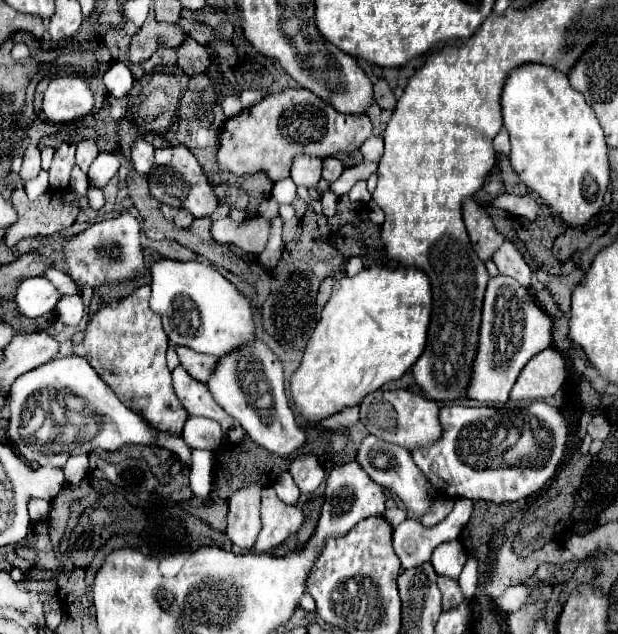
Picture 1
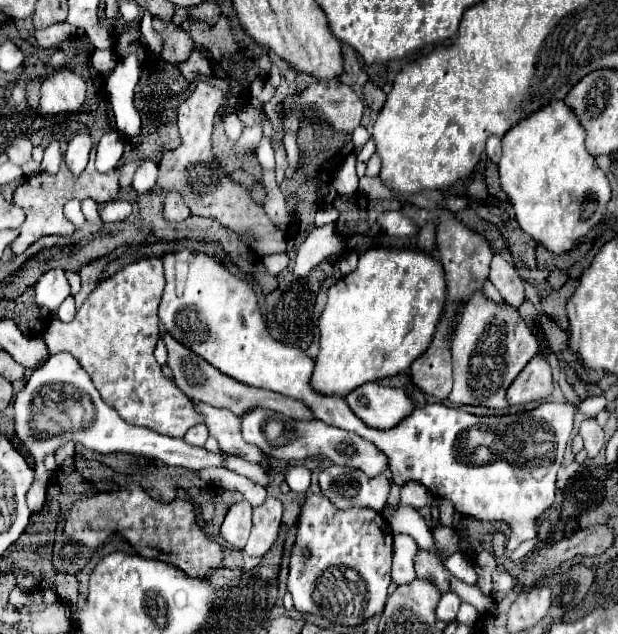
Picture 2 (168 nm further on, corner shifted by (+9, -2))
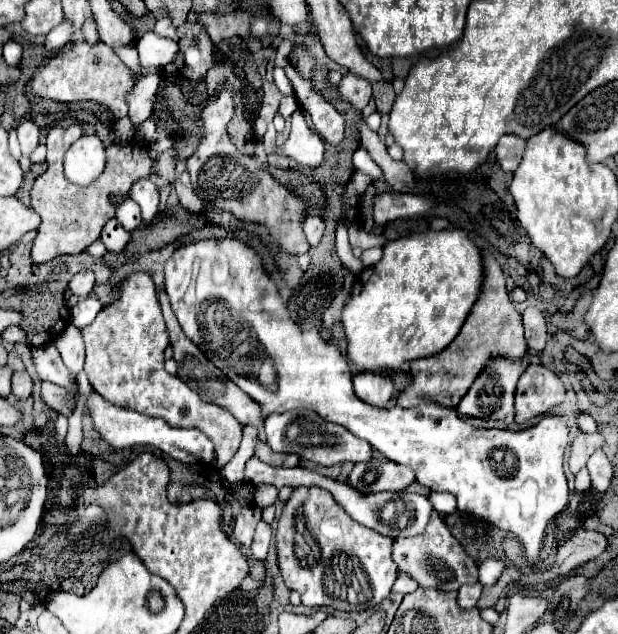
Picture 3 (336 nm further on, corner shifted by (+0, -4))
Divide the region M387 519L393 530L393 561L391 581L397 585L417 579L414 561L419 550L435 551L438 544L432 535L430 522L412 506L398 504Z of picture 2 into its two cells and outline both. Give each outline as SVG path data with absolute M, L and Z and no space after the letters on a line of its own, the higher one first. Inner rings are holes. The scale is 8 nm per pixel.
M398 504L393 509L393 513L387 519L393 533L409 534L410 537L414 538L421 550L438 550L438 544L431 532L430 522L428 522L427 518L426 522L424 522L424 518L420 516L422 512L410 505Z
M393 533L391 581L402 585L417 579L414 561L419 550L421 550L420 547L409 534Z

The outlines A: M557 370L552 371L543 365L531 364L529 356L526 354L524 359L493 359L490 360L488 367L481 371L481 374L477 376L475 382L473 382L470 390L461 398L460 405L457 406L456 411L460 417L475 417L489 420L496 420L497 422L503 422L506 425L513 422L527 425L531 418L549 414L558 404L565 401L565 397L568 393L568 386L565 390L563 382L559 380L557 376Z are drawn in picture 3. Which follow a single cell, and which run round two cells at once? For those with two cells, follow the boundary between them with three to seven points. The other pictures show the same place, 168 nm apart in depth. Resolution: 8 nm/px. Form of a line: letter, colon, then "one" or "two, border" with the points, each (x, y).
A: two, border (530, 363), (522, 372), (515, 387), (513, 396), (514, 421)

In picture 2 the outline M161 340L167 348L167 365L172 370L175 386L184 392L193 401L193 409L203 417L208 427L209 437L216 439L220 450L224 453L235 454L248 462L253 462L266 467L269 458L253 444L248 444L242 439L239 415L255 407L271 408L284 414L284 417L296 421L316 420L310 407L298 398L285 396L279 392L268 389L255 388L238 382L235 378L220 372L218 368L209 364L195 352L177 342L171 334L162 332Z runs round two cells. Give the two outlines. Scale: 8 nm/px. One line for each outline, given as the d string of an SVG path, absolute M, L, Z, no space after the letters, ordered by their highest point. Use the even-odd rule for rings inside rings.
M162 332L161 340L164 341L164 345L167 348L167 365L172 370L175 386L181 392L184 392L188 398L191 398L192 401L200 401L212 406L228 408L237 416L248 412L249 409L263 407L271 408L278 413L284 414L284 417L293 418L296 421L316 420L310 407L302 400L238 382L235 378L220 372L218 368L209 364L195 352L192 352L187 346L177 342L171 334Z
M193 401L193 409L203 417L208 427L209 437L216 439L220 450L224 453L235 454L248 462L266 467L269 458L253 444L242 439L239 417L228 408L220 408Z

